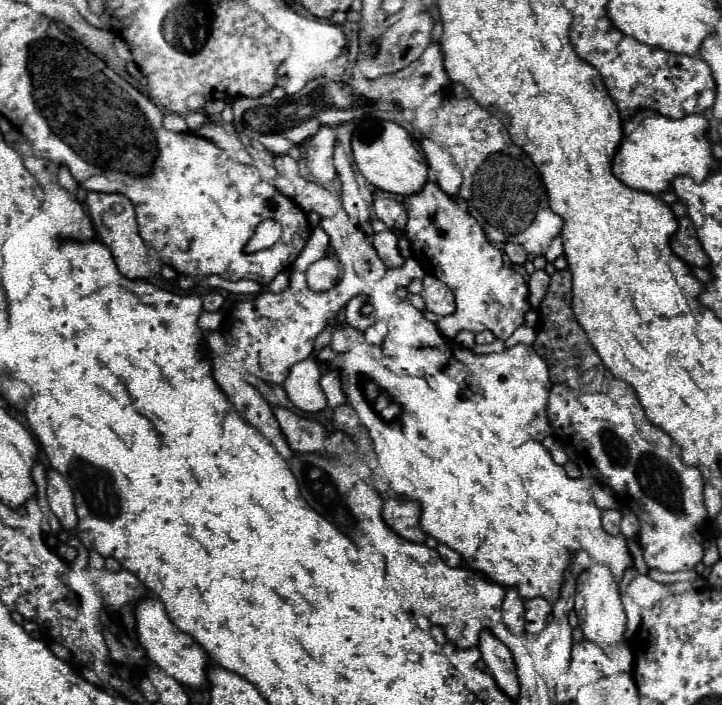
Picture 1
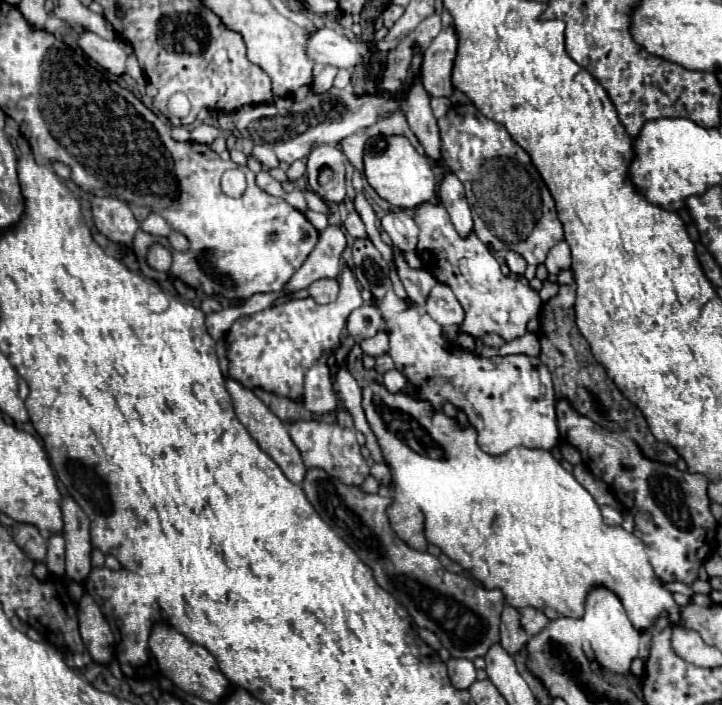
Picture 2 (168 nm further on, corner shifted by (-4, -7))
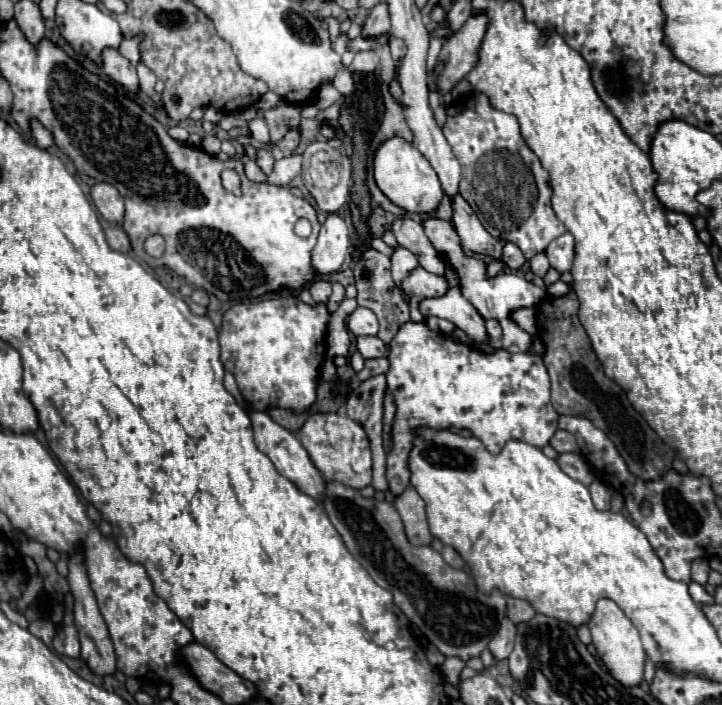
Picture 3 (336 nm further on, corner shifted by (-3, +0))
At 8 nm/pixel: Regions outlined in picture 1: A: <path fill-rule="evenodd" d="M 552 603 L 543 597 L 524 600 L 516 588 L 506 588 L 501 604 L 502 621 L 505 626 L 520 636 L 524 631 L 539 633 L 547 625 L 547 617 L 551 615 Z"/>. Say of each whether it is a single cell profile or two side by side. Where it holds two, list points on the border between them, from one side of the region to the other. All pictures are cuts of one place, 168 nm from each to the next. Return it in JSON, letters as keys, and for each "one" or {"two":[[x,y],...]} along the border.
{"A":{"two":[[524,600],[524,615],[525,630]]}}

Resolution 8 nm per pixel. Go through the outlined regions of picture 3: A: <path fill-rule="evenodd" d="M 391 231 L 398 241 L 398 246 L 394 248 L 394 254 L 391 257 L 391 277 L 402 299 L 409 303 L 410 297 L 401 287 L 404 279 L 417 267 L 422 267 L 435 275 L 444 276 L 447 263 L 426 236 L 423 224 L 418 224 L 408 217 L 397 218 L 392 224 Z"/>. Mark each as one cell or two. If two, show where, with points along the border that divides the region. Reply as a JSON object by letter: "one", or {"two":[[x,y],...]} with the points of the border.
{"A":{"two":[[398,246],[407,248],[415,257],[419,266]]}}

